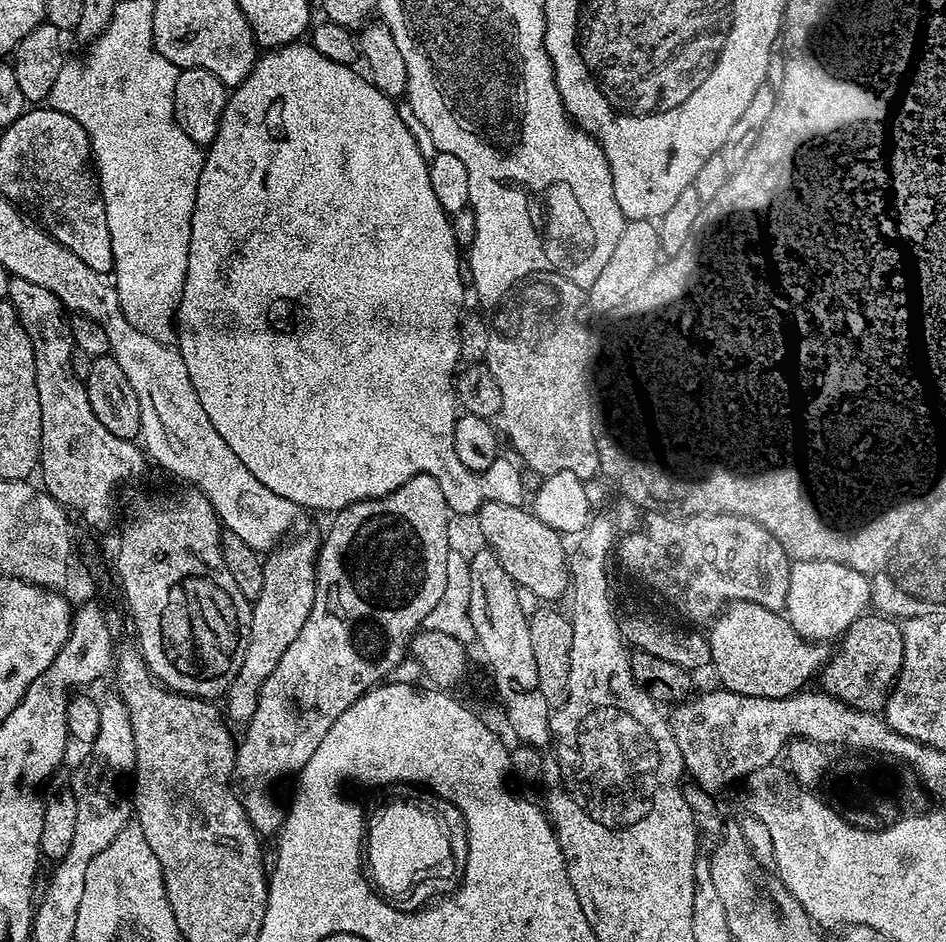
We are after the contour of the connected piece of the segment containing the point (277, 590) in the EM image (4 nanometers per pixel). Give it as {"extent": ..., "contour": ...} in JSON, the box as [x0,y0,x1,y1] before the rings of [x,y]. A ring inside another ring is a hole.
{"extent":[226,536,321,726],"contour":[[[295,536],[267,553],[264,560],[262,594],[251,601],[252,617],[246,654],[234,682],[226,693],[227,719],[232,722],[237,720],[240,726],[247,725],[254,714],[258,706],[260,687],[266,682],[266,678],[270,678],[270,674],[274,674],[278,658],[286,654],[290,642],[298,638],[298,633],[301,632],[302,626],[306,626],[306,618],[310,618],[310,610],[314,606],[316,557],[320,555],[321,541],[312,536]]]}

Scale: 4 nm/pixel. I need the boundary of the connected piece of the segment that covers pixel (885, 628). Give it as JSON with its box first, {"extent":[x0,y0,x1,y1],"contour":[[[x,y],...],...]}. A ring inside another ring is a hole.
{"extent":[819,612,905,711],"contour":[[[866,612],[857,617],[840,638],[842,646],[831,653],[819,673],[819,687],[828,695],[859,711],[881,711],[895,683],[905,653],[903,627],[891,617]]]}

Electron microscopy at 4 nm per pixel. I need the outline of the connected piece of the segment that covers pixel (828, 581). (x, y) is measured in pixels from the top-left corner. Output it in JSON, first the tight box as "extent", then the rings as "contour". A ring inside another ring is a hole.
{"extent":[783,560,869,642],"contour":[[[829,560],[795,561],[788,569],[786,602],[783,607],[789,626],[804,640],[828,642],[828,600],[850,606],[850,602],[858,600],[858,588],[869,590],[869,582],[852,567]]]}

